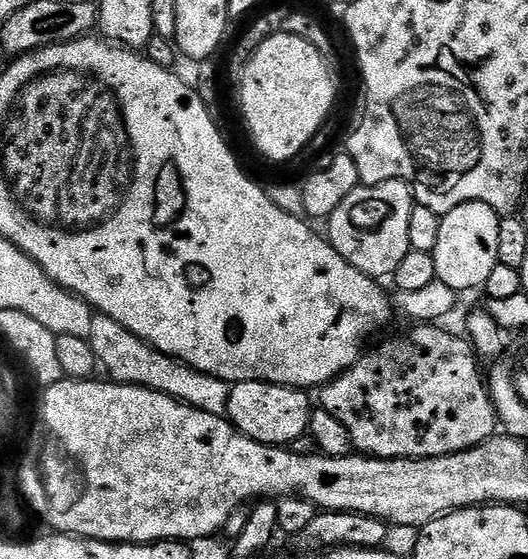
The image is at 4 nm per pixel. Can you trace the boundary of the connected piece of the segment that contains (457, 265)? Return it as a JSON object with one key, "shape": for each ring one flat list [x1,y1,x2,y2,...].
{"shape":[[464,202,451,208,439,224,439,241,432,253,437,281,458,292,484,287,499,262,500,223,499,215,482,202]]}

